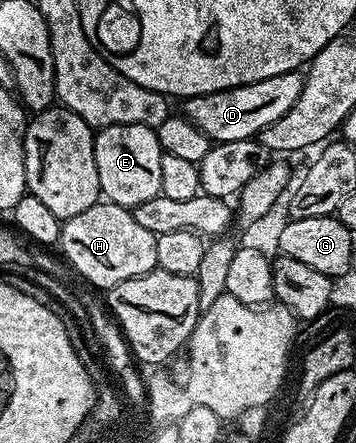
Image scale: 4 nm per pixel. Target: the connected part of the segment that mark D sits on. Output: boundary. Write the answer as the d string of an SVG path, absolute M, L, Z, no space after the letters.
M301 71L285 72L272 78L264 78L260 82L245 84L239 88L225 88L219 92L209 92L199 96L185 97L184 115L191 120L211 141L223 144L237 140L249 140L257 137L264 126L272 126L276 118L284 118L288 110L300 98L300 90L304 76Z

